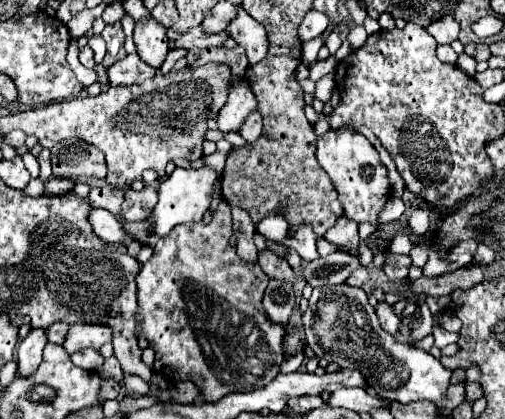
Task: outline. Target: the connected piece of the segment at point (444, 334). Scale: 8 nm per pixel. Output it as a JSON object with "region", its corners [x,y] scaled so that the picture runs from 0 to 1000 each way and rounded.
{"region":[[[869,778],[857,783],[857,807],[861,807],[861,826],[865,831],[881,831],[885,821],[905,816],[905,797],[893,797],[893,792],[885,792],[885,788],[869,783]]]}

